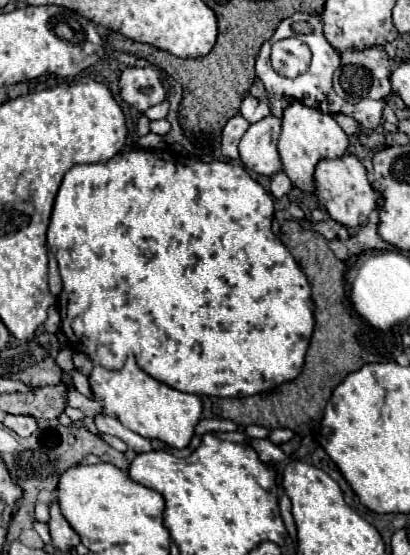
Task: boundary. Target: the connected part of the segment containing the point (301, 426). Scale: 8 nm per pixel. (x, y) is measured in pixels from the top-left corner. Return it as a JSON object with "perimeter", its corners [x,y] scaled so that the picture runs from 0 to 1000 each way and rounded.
{"perimeter":[[[705,395],[685,405],[685,434],[700,441],[729,481],[754,503],[759,524],[763,524],[763,546],[768,546],[768,593],[759,607],[759,622],[749,629],[739,668],[724,683],[700,686],[680,694],[671,705],[646,705],[612,715],[583,715],[583,719],[534,719],[529,723],[529,744],[544,755],[573,759],[583,769],[602,766],[637,766],[646,773],[676,773],[700,769],[715,773],[729,784],[759,784],[778,769],[788,755],[793,726],[802,723],[812,701],[856,672],[871,668],[880,650],[880,622],[866,607],[866,578],[846,564],[837,542],[841,542],[841,474],[827,470],[812,452],[798,441],[798,431],[744,416],[734,402]]]}

